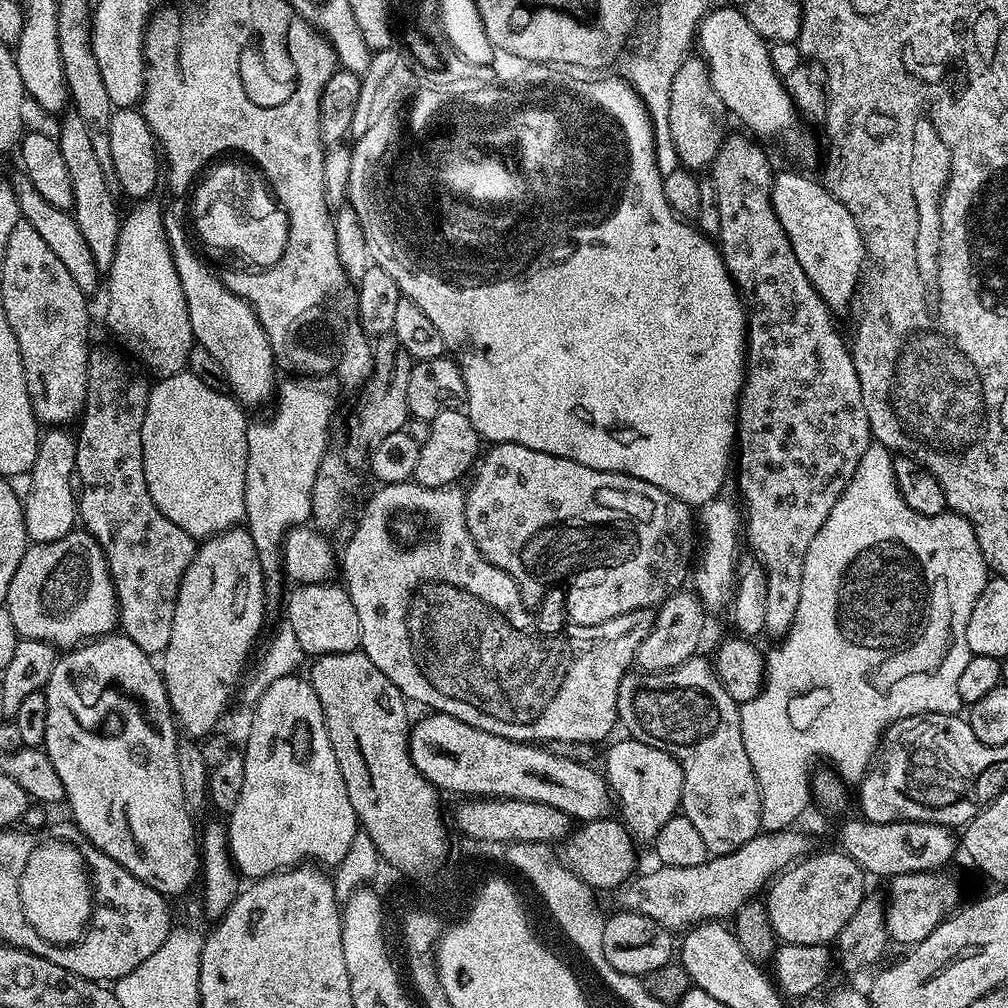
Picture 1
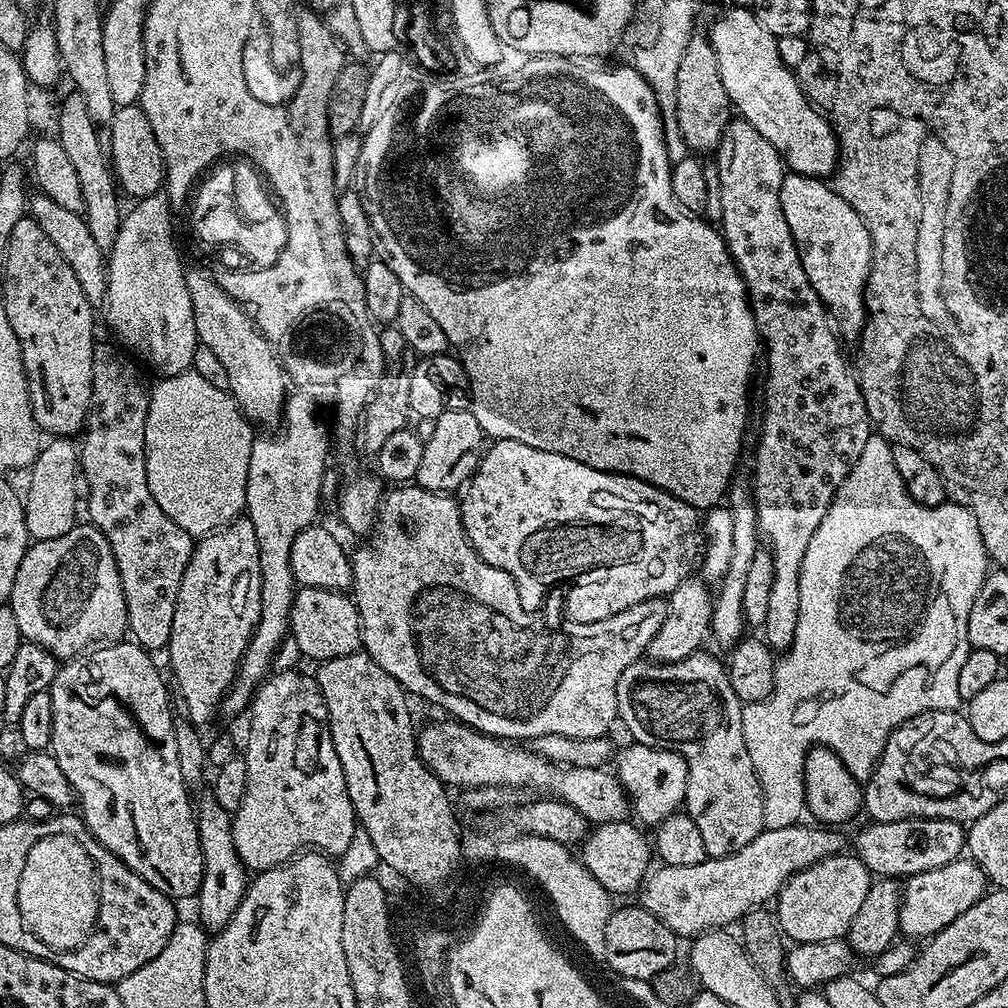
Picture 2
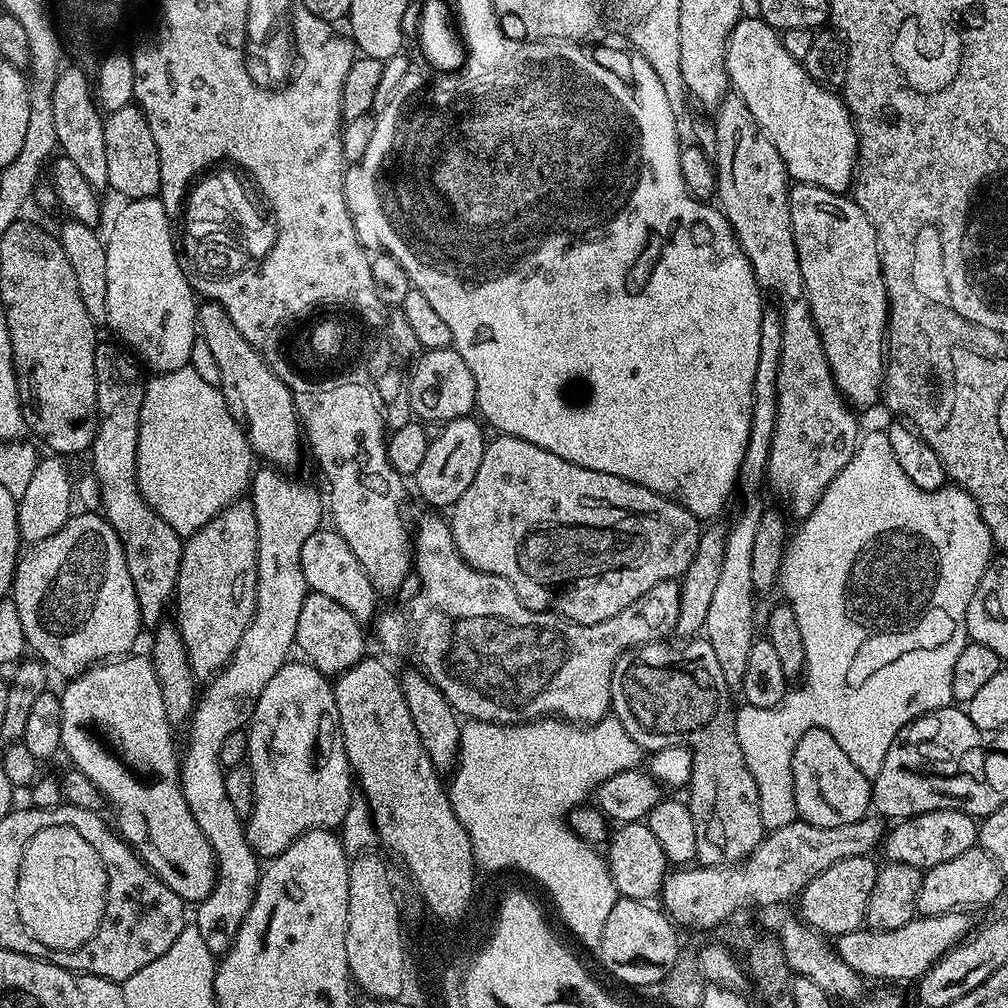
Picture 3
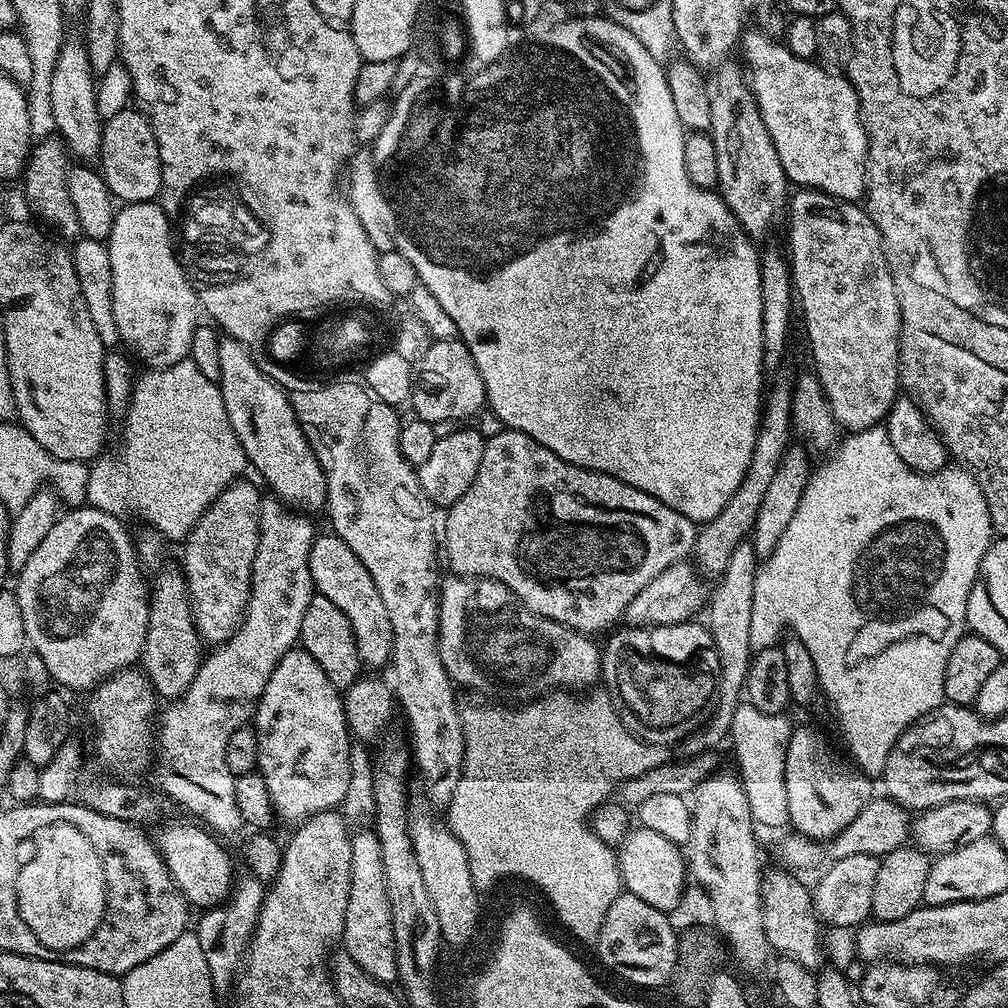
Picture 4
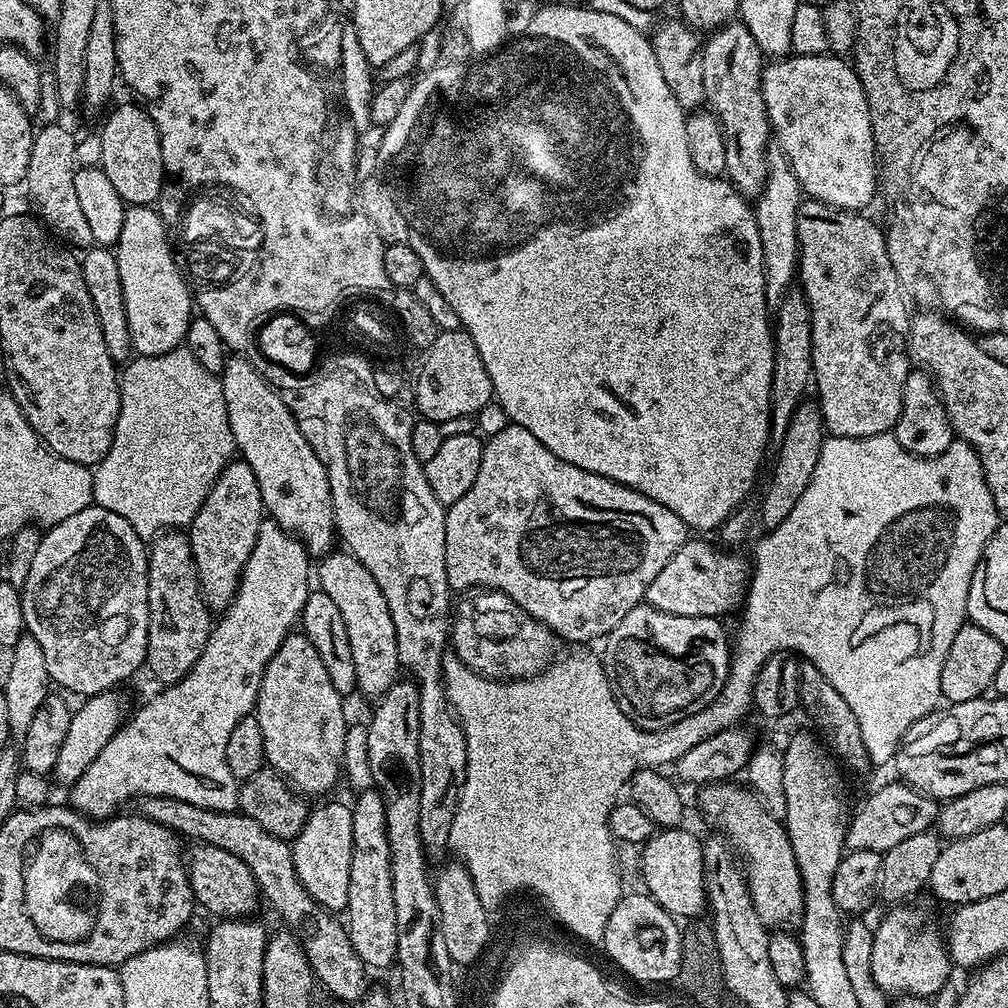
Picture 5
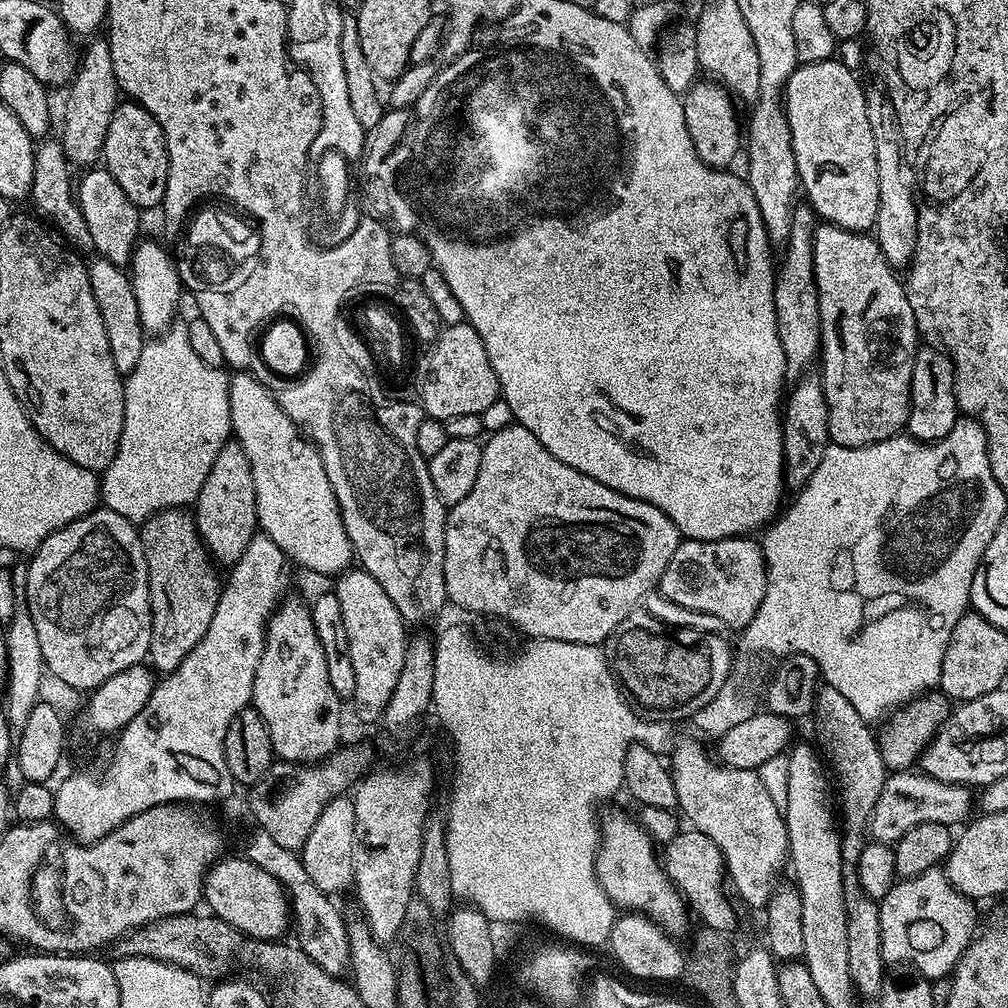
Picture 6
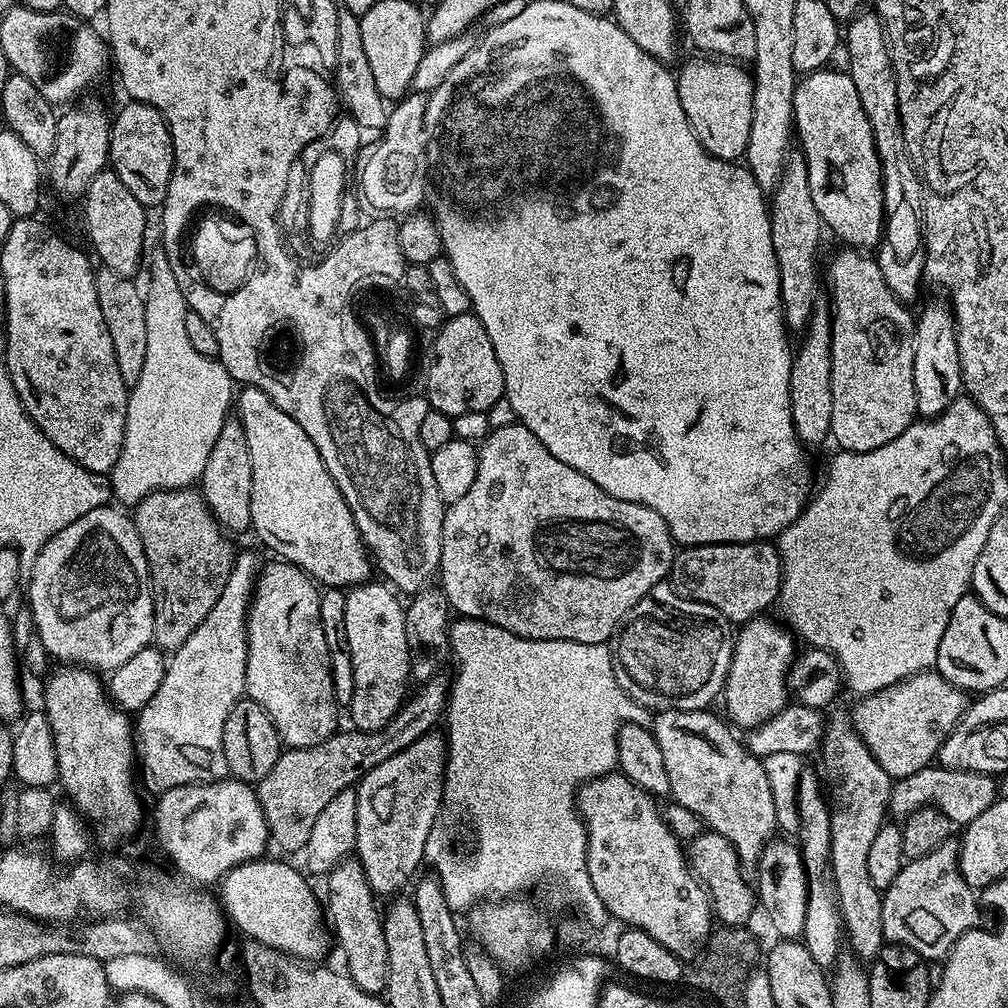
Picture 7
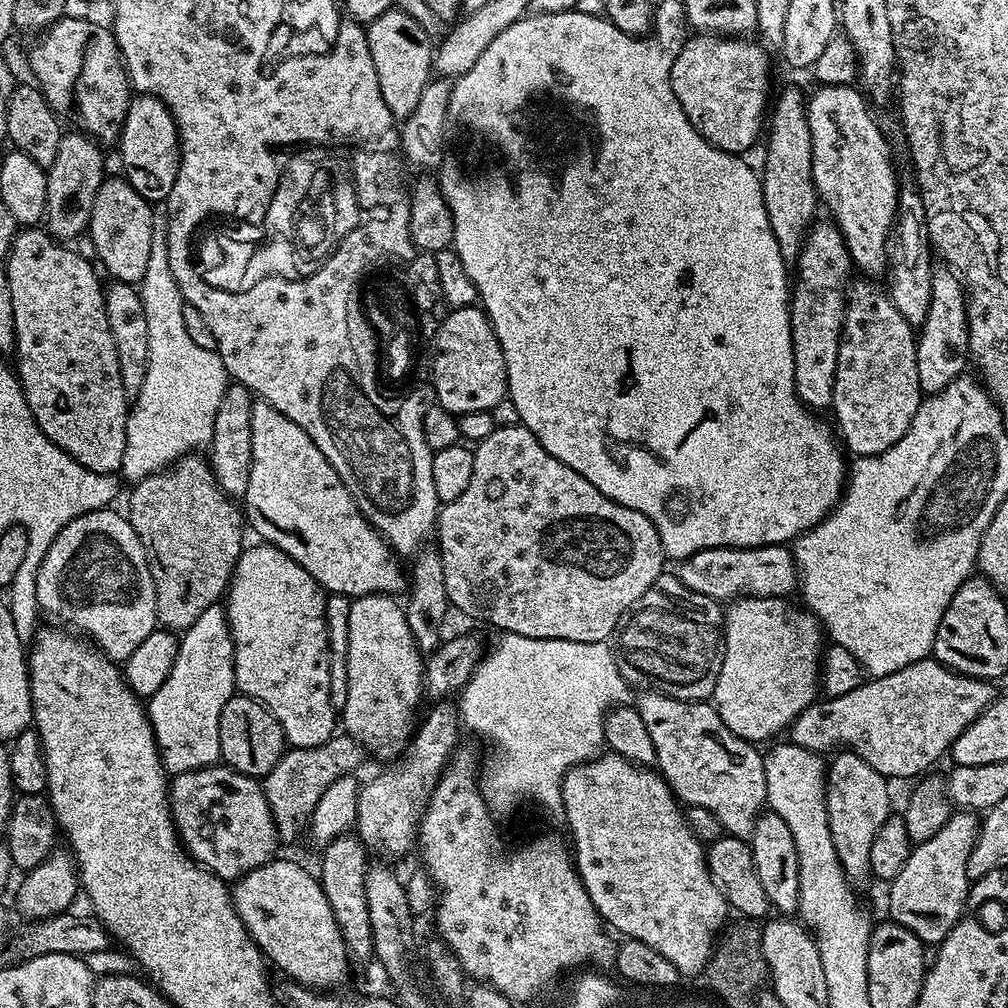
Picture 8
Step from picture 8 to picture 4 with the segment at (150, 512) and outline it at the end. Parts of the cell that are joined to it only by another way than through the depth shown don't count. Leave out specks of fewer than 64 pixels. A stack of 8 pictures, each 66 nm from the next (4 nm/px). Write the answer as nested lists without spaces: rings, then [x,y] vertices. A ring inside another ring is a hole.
[[[164,566],[150,580],[148,597],[148,629],[144,643],[142,668],[157,697],[171,702],[177,700],[194,682],[202,659],[202,641],[194,626],[190,598],[183,571],[179,567]],[[144,664],[144,665],[143,665]],[[165,696],[165,697],[164,697]]]

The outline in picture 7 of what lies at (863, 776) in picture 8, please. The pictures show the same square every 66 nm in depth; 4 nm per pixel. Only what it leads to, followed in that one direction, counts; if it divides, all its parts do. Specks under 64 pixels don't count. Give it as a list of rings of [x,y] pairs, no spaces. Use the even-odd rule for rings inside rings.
[[[840,712],[830,716],[818,749],[819,756],[824,767],[822,776],[826,781],[826,796],[832,814],[830,879],[836,890],[847,941],[849,938],[853,950],[857,952],[853,953],[861,961],[872,962],[881,955],[886,941],[882,930],[882,896],[874,882],[870,882],[868,859],[870,846],[874,846],[874,838],[890,812],[894,780],[886,770],[882,770],[874,754],[870,754],[866,742],[862,742],[845,713],[844,716]]]

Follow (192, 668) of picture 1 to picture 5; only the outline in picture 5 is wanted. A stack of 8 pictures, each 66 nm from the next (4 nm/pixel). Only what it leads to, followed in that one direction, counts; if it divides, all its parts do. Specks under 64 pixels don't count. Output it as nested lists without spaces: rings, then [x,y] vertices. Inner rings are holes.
[[[233,458],[224,467],[222,474],[218,474],[210,494],[206,494],[206,502],[202,502],[198,514],[194,514],[192,523],[186,528],[190,550],[196,563],[196,573],[200,579],[200,593],[209,612],[223,613],[234,598],[240,585],[242,570],[246,566],[246,561],[250,559],[250,550],[254,550],[254,542],[258,542],[258,530],[264,519],[266,519],[266,513],[262,502],[262,490],[258,490],[258,478],[254,470],[250,470],[250,466],[243,458]]]

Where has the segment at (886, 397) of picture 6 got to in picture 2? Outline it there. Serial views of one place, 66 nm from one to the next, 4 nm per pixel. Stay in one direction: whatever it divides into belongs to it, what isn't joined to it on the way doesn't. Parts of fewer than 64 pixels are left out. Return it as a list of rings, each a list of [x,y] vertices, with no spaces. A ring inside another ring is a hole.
[[[785,175],[780,187],[782,214],[786,214],[786,226],[790,226],[798,258],[802,258],[802,270],[806,270],[810,286],[814,286],[818,298],[828,310],[829,317],[838,325],[839,335],[845,341],[856,342],[861,339],[866,323],[866,289],[868,275],[872,269],[872,239],[868,233],[868,225],[852,209],[850,202],[841,198],[835,187],[828,185],[827,188],[824,184],[827,183],[815,176]]]

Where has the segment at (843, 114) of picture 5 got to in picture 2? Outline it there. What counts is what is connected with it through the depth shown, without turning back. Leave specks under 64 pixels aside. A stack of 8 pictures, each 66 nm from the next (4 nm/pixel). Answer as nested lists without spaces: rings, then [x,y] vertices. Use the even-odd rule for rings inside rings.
[[[751,7],[726,9],[713,22],[710,31],[722,86],[726,86],[733,109],[777,148],[781,160],[795,175],[831,177],[840,158],[836,129],[831,119],[800,88],[795,71],[778,58],[776,37],[754,18]]]

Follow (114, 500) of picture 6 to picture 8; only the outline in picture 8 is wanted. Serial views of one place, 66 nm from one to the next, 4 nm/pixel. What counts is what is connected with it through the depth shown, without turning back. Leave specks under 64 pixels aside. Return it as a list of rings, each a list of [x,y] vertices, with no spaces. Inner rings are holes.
[[[153,207],[152,225],[150,259],[138,285],[150,334],[150,358],[126,426],[126,450],[122,454],[120,472],[128,482],[153,476],[176,463],[181,456],[200,450],[203,444],[205,447],[212,439],[218,402],[222,402],[222,394],[230,383],[220,355],[216,351],[202,350],[202,346],[193,342],[182,319],[184,295],[180,293],[178,282],[174,282],[174,270],[170,270],[167,207]]]

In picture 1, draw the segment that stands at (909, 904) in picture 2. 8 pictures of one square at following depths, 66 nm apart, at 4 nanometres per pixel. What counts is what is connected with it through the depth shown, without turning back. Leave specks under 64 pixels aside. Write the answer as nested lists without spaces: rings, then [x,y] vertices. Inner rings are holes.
[[[935,871],[911,872],[901,876],[893,876],[887,881],[888,900],[886,899],[886,926],[888,935],[903,946],[911,946],[922,942],[944,919],[957,907],[956,899],[960,892],[952,880],[938,876]]]

